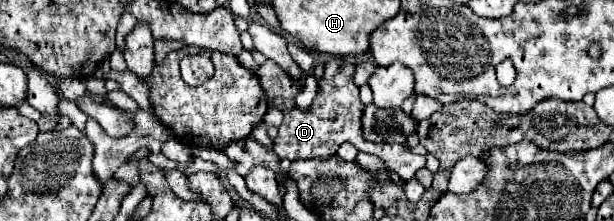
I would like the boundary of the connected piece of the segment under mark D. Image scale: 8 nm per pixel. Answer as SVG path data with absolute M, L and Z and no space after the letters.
M334 58L326 62L324 76L318 84L318 94L308 110L290 108L284 112L284 122L278 128L278 136L272 140L272 150L280 158L298 160L298 158L326 158L336 154L342 142L352 140L354 132L362 134L362 114L364 104L358 98L358 86L352 80L354 64Z

